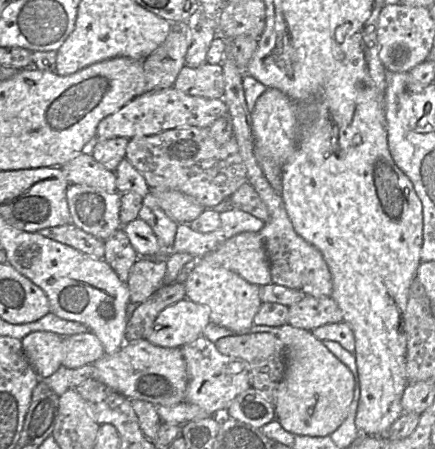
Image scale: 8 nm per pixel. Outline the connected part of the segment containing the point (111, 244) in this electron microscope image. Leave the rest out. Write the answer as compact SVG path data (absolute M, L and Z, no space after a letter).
M123 227L116 230L105 241L103 259L116 272L122 282L127 283L130 271L138 258L139 256L131 245Z

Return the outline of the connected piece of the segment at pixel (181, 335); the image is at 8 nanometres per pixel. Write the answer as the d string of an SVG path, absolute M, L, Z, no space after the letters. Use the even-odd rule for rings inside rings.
M187 298L162 310L146 338L156 346L181 348L202 335L210 323L210 310Z

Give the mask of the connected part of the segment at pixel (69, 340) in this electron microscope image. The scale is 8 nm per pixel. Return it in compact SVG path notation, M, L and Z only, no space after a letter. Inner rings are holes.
M90 331L63 337L62 365L66 368L74 369L92 364L105 354L100 339Z

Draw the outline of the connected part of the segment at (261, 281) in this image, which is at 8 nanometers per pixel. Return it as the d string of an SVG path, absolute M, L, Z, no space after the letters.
M259 232L239 233L201 258L237 273L251 284L262 286L272 282L267 253Z

